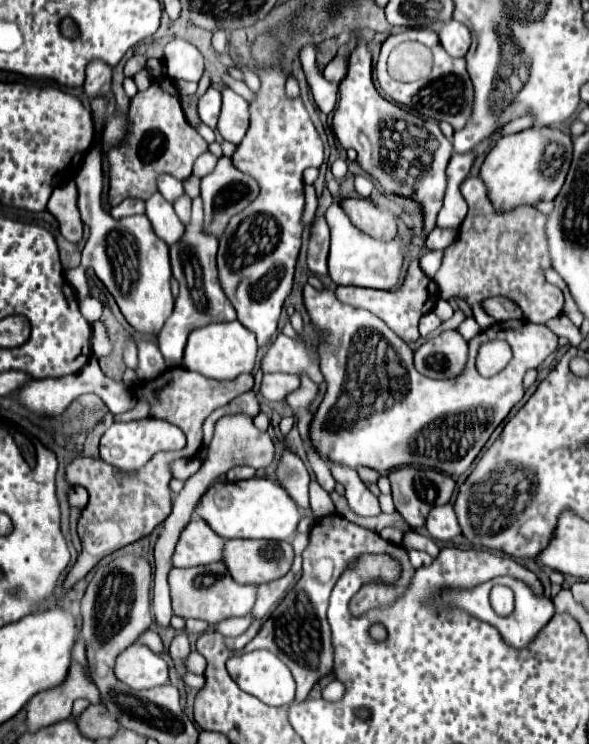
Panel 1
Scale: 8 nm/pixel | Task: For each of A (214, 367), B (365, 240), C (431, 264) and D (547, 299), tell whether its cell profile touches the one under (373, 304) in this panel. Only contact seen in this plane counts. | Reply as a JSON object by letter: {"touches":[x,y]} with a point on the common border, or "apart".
{"A":"apart","B":{"touches":[371,287]},"C":{"touches":[422,270]},"D":{"touches":[437,287]}}

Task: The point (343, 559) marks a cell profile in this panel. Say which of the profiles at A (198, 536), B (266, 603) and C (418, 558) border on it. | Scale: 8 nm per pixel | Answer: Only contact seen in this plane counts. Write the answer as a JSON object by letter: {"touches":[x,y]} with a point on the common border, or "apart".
{"A":"apart","B":{"touches":[279,601]},"C":{"touches":[408,559]}}

